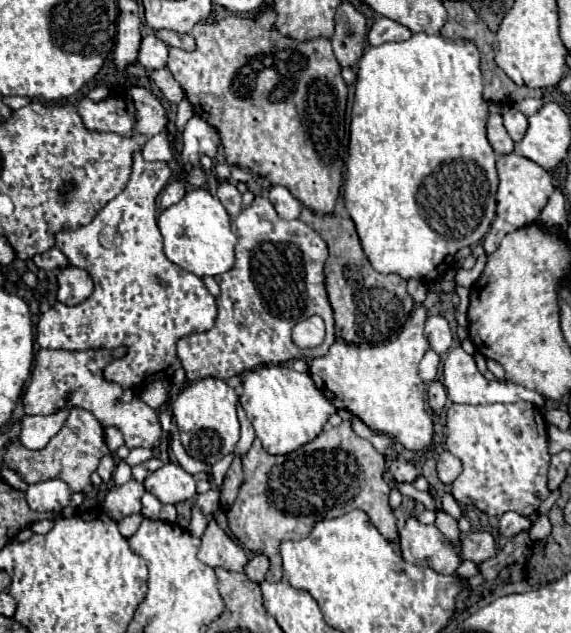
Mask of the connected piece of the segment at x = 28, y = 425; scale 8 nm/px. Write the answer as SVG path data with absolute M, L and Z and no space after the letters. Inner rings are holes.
M59 409L49 417L23 417L17 441L27 449L43 449L49 443L49 439L63 427L63 423L65 409Z

